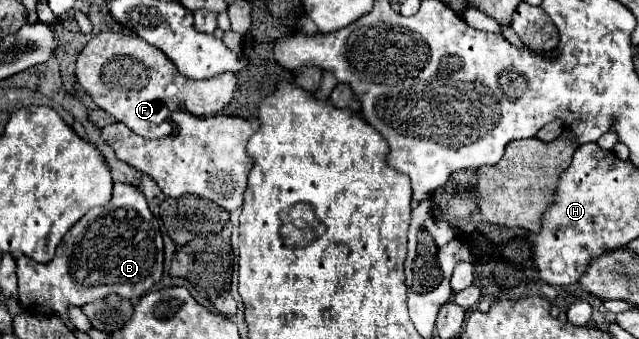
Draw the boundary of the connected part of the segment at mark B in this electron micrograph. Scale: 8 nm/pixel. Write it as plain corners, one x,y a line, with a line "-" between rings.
114,183
112,199
104,207
94,207
82,217
62,239
56,249
56,255
50,263
38,263
26,255
16,259
18,265
18,301
22,311
32,315
58,315
68,317
70,307
84,307
94,299
104,299
110,293
116,293
124,299
142,297
150,287
154,287
162,277
164,249
162,233
156,217
148,209
148,203
142,191
130,183

